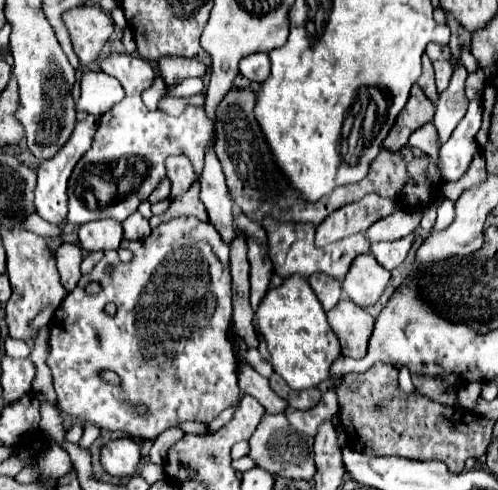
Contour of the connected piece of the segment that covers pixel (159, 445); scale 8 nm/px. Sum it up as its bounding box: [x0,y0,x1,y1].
[152,427,184,465]

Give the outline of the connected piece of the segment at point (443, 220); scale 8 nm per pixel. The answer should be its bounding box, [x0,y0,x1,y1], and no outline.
[433,199,455,231]

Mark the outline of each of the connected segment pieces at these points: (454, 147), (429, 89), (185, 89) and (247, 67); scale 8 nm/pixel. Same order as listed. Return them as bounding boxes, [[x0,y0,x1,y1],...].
[[438,97,482,181],[418,55,438,103],[166,77,204,97],[240,53,270,83]]

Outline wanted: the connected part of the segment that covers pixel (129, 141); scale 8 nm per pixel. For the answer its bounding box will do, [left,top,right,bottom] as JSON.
[68,49,214,225]

